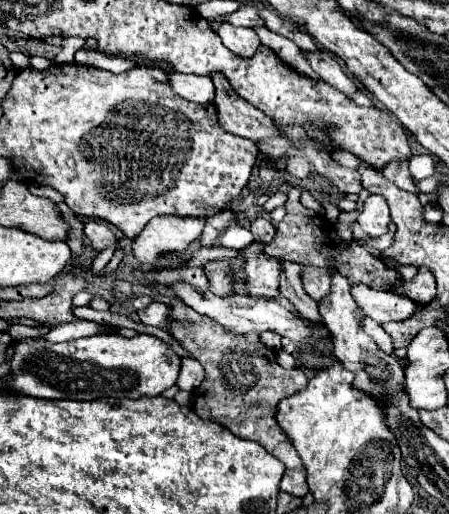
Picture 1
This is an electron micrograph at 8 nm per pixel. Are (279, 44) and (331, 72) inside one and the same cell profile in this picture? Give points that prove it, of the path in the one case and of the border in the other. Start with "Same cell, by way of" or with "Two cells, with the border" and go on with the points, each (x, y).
Two cells, with the border (301, 51), (301, 53), (304, 55), (304, 58), (310, 63), (312, 70), (314, 70), (314, 72), (317, 72), (325, 80), (325, 82)

